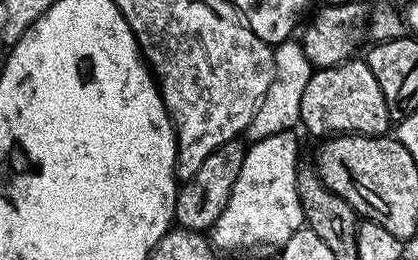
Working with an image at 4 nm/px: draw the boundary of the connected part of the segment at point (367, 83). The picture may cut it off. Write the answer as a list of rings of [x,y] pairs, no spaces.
[[[354,57],[334,67],[314,70],[303,92],[300,126],[320,137],[390,134],[387,101],[383,101],[383,89],[379,89],[368,62]]]

